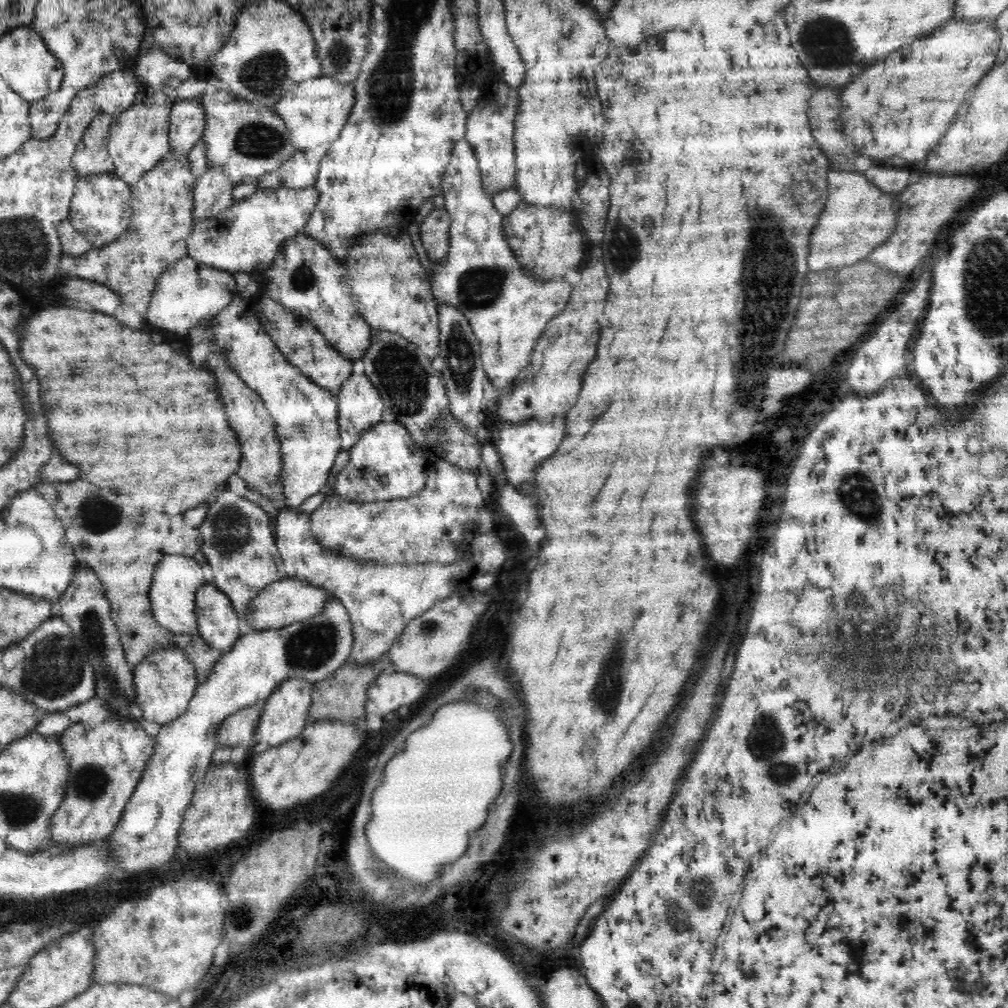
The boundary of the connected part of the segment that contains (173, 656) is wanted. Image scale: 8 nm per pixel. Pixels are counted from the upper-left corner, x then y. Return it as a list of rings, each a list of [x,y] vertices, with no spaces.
[[[176,644],[154,651],[133,670],[133,687],[141,715],[145,721],[160,725],[169,724],[188,711],[189,702],[199,683],[194,664]]]

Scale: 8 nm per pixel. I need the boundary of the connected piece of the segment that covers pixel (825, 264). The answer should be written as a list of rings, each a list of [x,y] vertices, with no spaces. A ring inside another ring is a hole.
[[[830,172],[827,176],[830,190],[820,220],[810,234],[808,246],[809,272],[834,267],[851,266],[866,258],[888,238],[896,228],[896,200],[892,194],[884,194],[864,174],[854,172]]]

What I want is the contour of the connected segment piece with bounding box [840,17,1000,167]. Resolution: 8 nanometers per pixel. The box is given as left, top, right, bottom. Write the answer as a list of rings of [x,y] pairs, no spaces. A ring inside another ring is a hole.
[[[952,17],[936,28],[936,32],[932,32],[928,38],[906,44],[904,48],[888,54],[886,60],[868,68],[862,76],[866,80],[856,78],[854,82],[844,86],[846,90],[842,90],[840,96],[844,98],[840,100],[844,108],[844,134],[856,144],[856,149],[880,164],[890,164],[890,167],[926,160],[928,152],[940,142],[938,138],[942,138],[950,122],[956,118],[956,112],[964,104],[967,92],[982,80],[982,76],[988,74],[988,70],[996,62],[1000,34],[994,28],[994,22],[968,22]]]

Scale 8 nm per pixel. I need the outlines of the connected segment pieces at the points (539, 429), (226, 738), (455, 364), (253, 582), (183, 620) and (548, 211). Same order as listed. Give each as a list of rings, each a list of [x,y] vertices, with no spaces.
[[[551,416],[550,418],[532,419],[523,423],[504,423],[499,425],[499,437],[495,442],[497,451],[502,459],[502,467],[504,467],[504,475],[506,475],[505,486],[516,487],[518,490],[526,488],[522,486],[524,482],[534,482],[534,468],[538,462],[546,460],[548,456],[552,456],[556,452],[556,448],[560,446],[562,438],[564,438],[564,430],[566,430],[566,422],[564,416]]]
[[[265,703],[251,704],[224,720],[216,734],[217,745],[251,749],[257,740],[257,726],[264,706]]]
[[[437,303],[437,311],[439,318],[440,329],[440,342],[439,342],[439,356],[444,360],[444,368],[442,375],[444,382],[446,383],[446,392],[448,393],[448,411],[452,413],[452,417],[456,417],[470,433],[474,434],[478,428],[477,414],[480,411],[484,411],[482,402],[482,396],[484,396],[484,380],[485,371],[483,368],[483,362],[481,361],[481,348],[474,335],[470,321],[468,317],[456,307],[452,307],[450,303]]]
[[[224,490],[216,496],[216,500],[208,501],[209,510],[206,520],[200,524],[201,548],[207,564],[213,570],[212,583],[225,595],[228,595],[236,614],[239,616],[241,634],[252,630],[244,623],[248,604],[260,592],[286,575],[276,538],[272,537],[272,529],[268,525],[268,514],[254,502],[238,497],[230,490]]]
[[[184,555],[163,556],[160,559],[160,564],[155,566],[149,590],[152,614],[154,614],[158,624],[175,635],[198,635],[195,596],[197,590],[205,583],[202,567],[194,557]]]
[[[526,201],[517,204],[508,216],[503,218],[503,229],[511,250],[526,272],[532,272],[534,276],[545,281],[556,277],[566,277],[566,270],[574,270],[584,262],[584,236],[576,228],[576,214],[556,207],[537,207]]]

